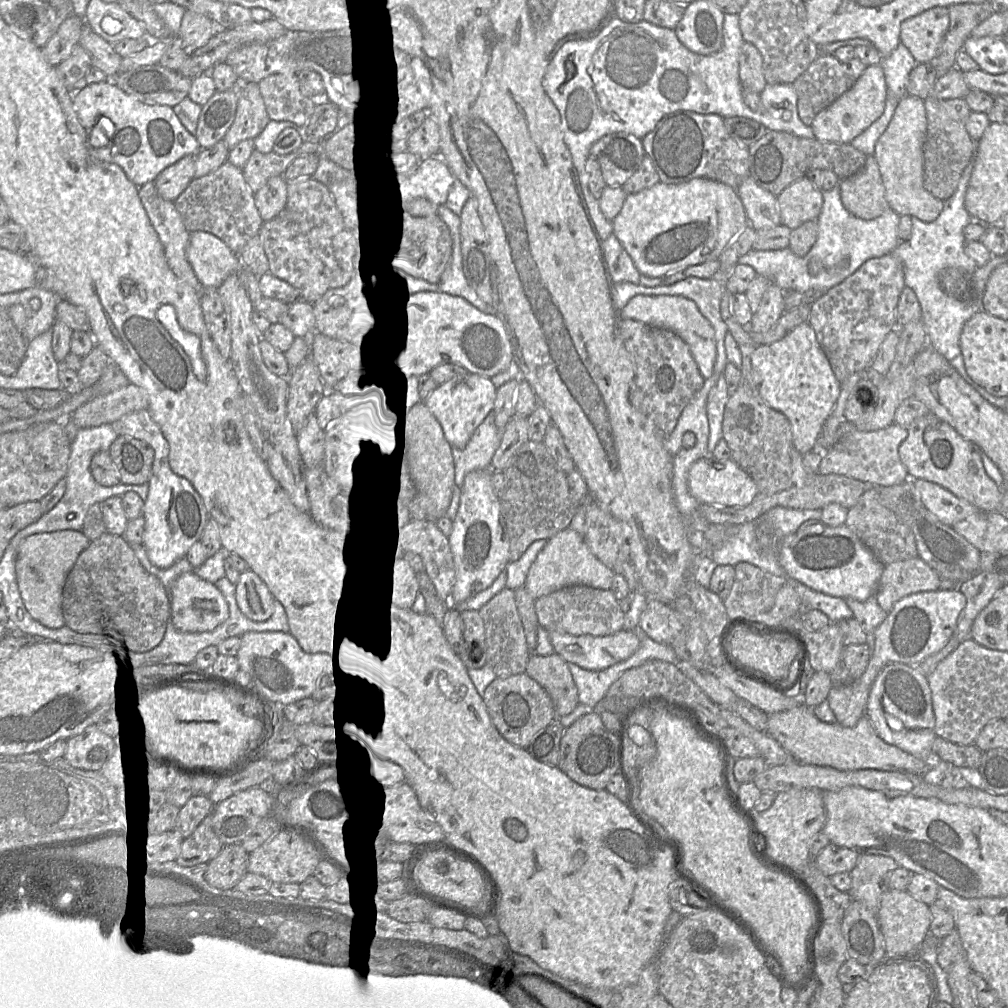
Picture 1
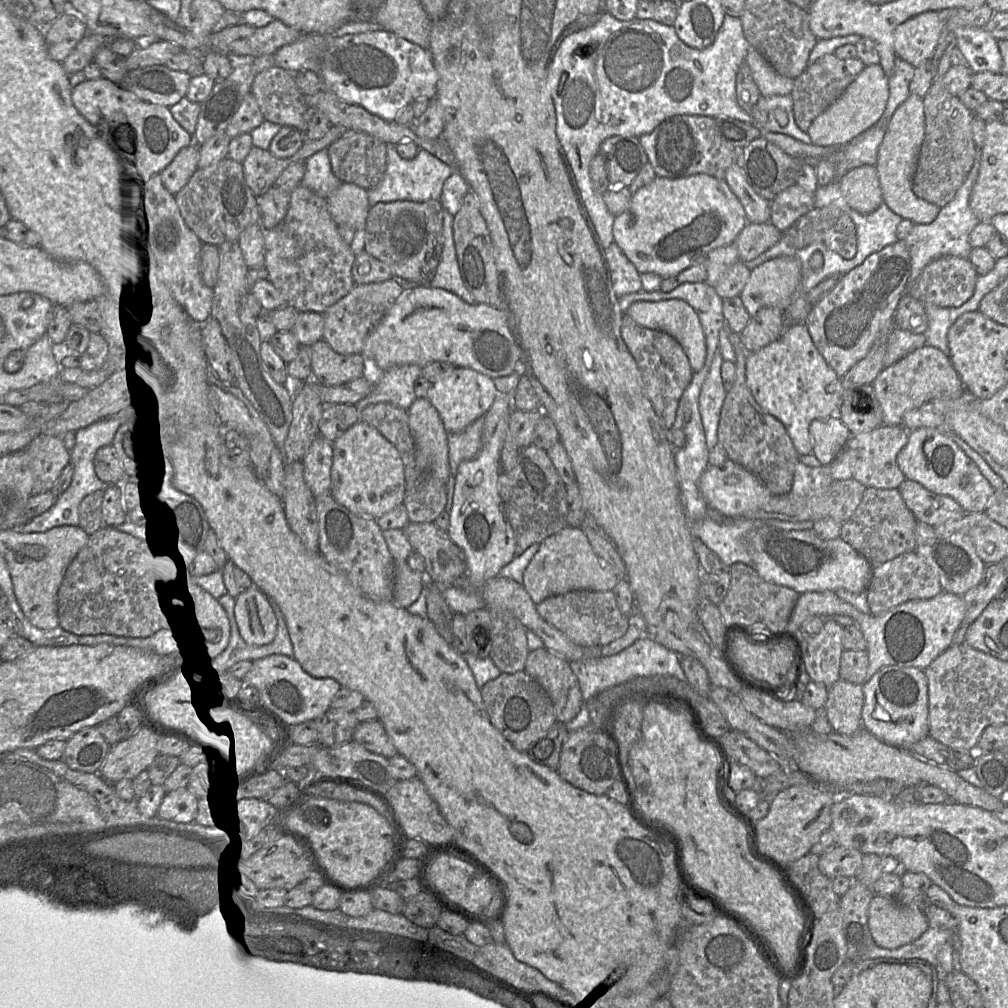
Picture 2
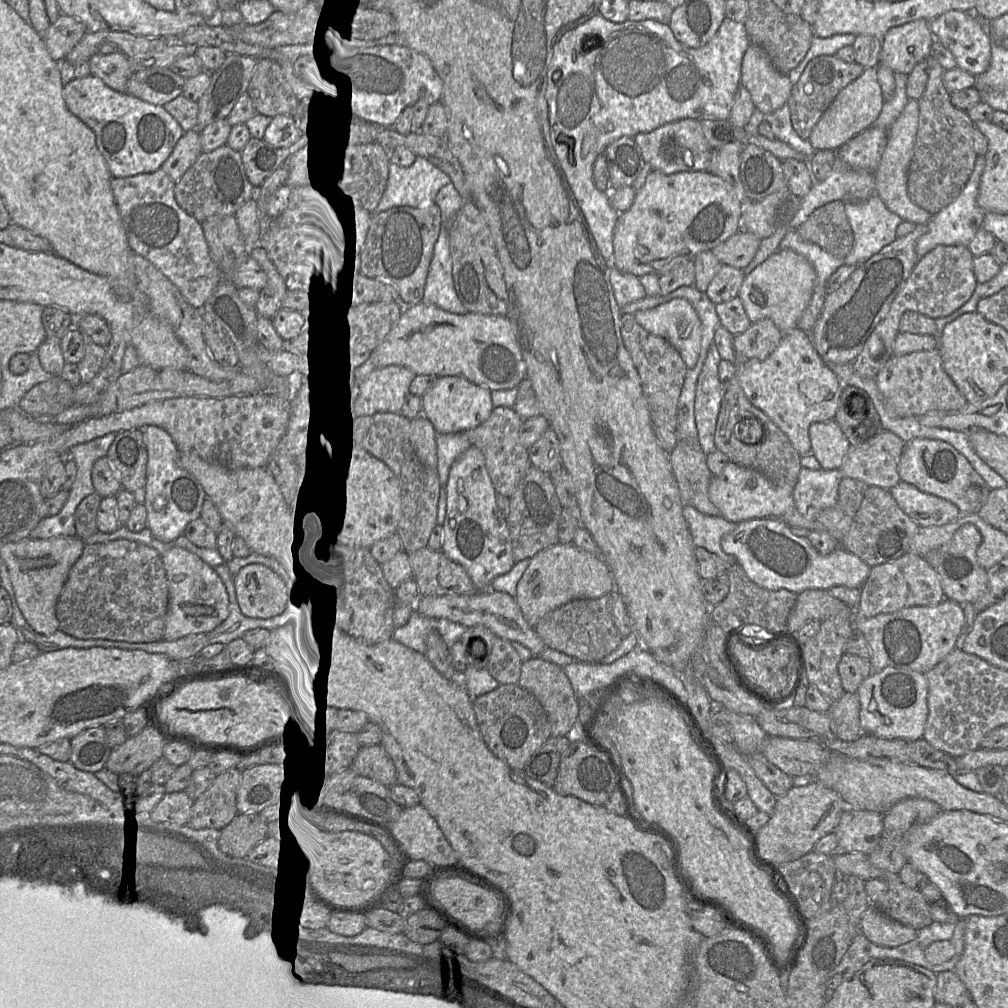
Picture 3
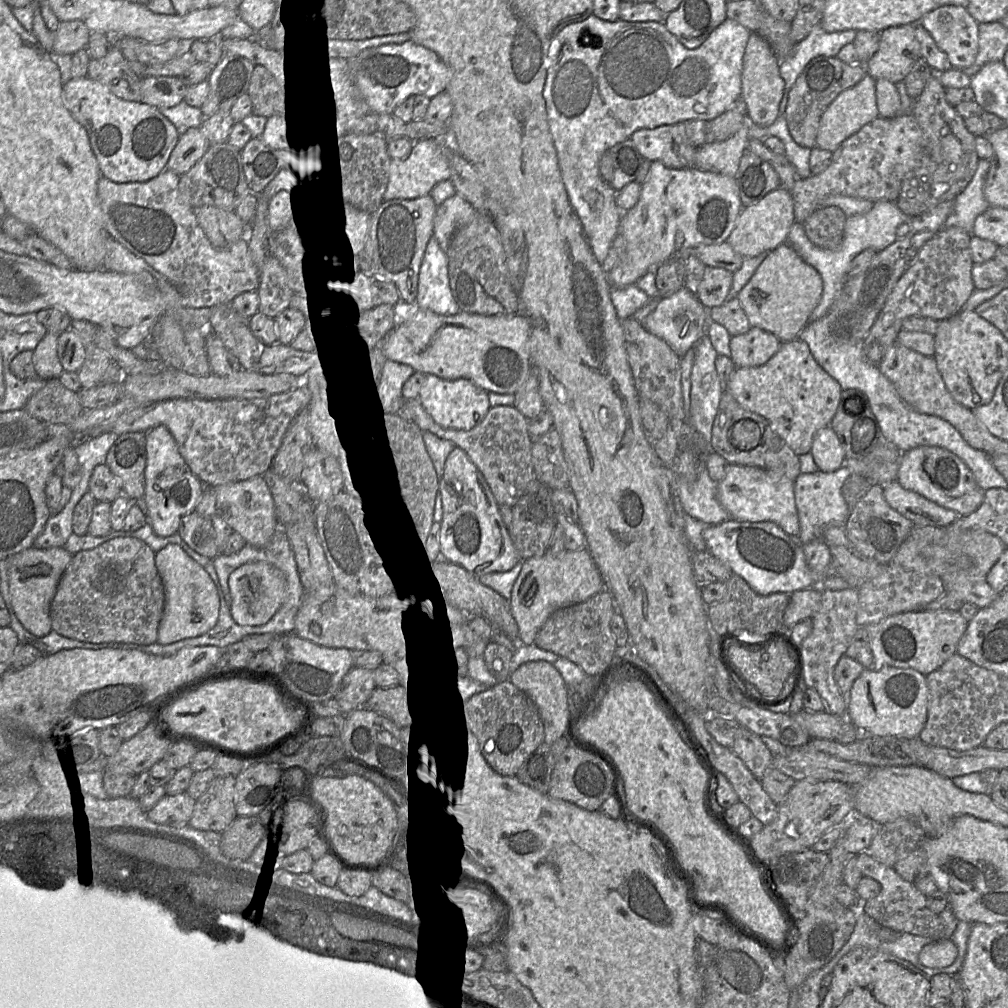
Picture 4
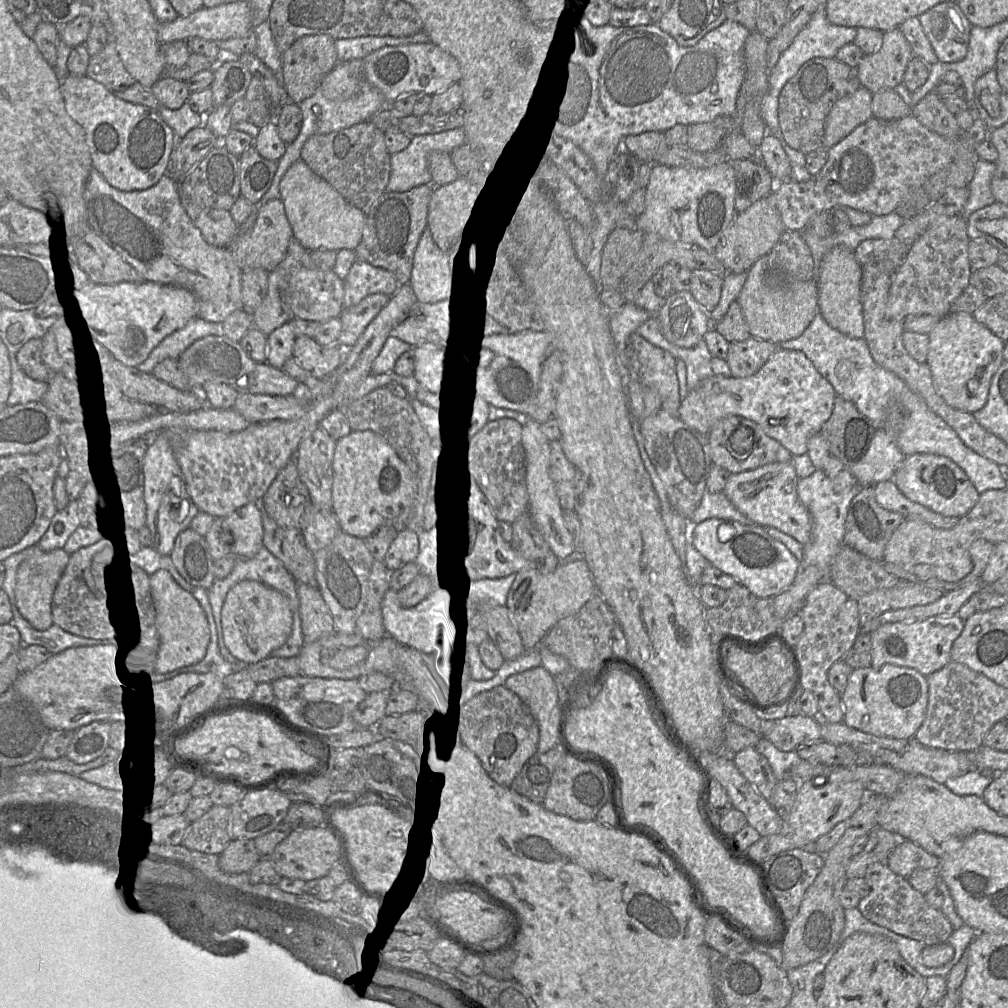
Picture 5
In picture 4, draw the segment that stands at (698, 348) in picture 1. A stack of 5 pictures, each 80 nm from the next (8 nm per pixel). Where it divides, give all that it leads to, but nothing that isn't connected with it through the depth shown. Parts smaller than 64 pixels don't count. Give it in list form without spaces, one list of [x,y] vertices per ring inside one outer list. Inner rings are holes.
[[[685,287],[659,300],[651,299],[645,306],[651,302],[656,302],[656,308],[641,324],[648,332],[668,343],[678,356],[683,357],[705,334],[706,308]]]

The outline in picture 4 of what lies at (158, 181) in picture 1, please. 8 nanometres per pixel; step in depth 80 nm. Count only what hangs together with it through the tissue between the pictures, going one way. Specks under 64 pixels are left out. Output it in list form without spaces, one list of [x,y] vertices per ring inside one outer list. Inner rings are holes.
[[[189,128],[174,147],[167,169],[178,176],[186,174],[203,157],[211,143],[200,128]]]

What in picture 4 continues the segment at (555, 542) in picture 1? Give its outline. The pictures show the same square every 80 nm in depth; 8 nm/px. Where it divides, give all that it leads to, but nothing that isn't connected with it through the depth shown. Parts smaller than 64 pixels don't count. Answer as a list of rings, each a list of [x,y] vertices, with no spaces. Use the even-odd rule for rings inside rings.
[[[587,549],[525,560],[508,600],[519,628],[520,645],[534,644],[539,630],[556,610],[585,602],[604,589],[604,580]]]

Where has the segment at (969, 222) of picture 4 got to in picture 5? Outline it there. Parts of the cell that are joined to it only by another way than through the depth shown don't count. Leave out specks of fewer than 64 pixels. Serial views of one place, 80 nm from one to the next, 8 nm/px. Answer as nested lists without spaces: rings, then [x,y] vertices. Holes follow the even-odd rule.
[[[978,160],[974,177],[968,185],[969,196],[961,213],[964,217],[967,218],[973,212],[996,201],[991,191],[991,180],[995,171],[995,162]]]

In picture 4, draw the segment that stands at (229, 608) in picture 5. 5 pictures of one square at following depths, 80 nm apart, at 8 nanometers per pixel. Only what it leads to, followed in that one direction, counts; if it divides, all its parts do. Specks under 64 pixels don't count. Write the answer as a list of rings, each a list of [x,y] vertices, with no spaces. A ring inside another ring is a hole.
[[[265,562],[247,563],[234,570],[228,579],[230,612],[241,626],[261,626],[271,620],[284,602],[286,579],[274,566]]]

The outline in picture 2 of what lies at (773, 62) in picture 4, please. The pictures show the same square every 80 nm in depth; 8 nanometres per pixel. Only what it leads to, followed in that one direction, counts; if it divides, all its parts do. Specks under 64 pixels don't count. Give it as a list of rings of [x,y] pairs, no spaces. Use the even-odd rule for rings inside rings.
[[[749,49],[745,62],[750,68],[761,96],[784,96],[791,93],[794,79],[778,74],[756,49]]]

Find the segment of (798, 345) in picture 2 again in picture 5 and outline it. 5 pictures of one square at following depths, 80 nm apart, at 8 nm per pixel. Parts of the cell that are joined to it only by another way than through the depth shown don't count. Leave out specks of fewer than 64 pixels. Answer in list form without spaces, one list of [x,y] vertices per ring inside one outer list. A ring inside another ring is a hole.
[[[777,349],[767,360],[767,362],[752,376],[744,378],[735,378],[730,376],[725,378],[722,376],[713,375],[706,379],[703,379],[698,383],[698,385],[690,390],[685,398],[681,400],[680,407],[678,409],[678,417],[686,423],[688,426],[700,432],[702,435],[708,435],[712,427],[721,419],[728,416],[741,416],[746,419],[749,419],[757,423],[765,432],[767,436],[778,441],[782,446],[784,446],[793,457],[807,454],[807,442],[808,440],[816,435],[820,434],[822,425],[829,419],[831,416],[834,401],[837,397],[835,390],[832,385],[815,369],[812,362],[806,357],[806,355],[798,350],[785,350]]]

